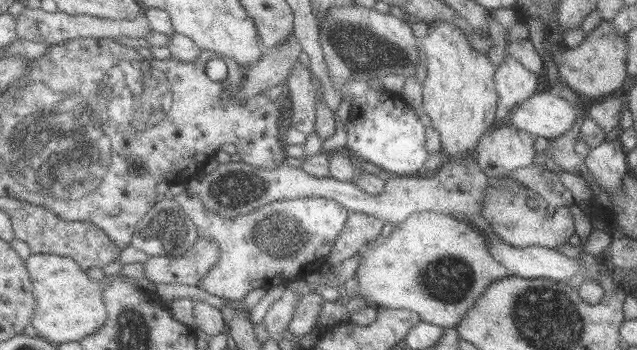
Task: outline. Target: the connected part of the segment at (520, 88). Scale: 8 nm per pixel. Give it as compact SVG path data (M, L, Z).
M505 54L503 62L495 68L493 77L497 92L495 120L507 124L509 110L536 90L536 76L522 67L513 56Z

